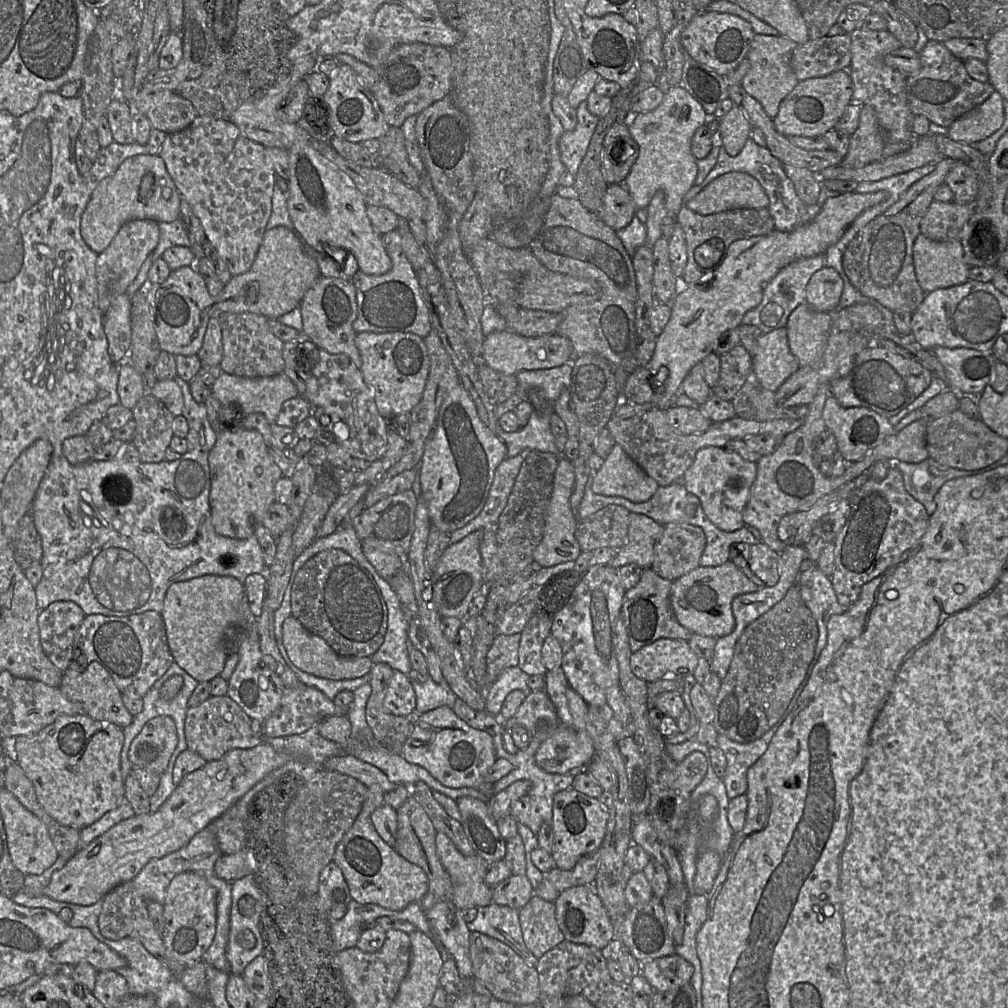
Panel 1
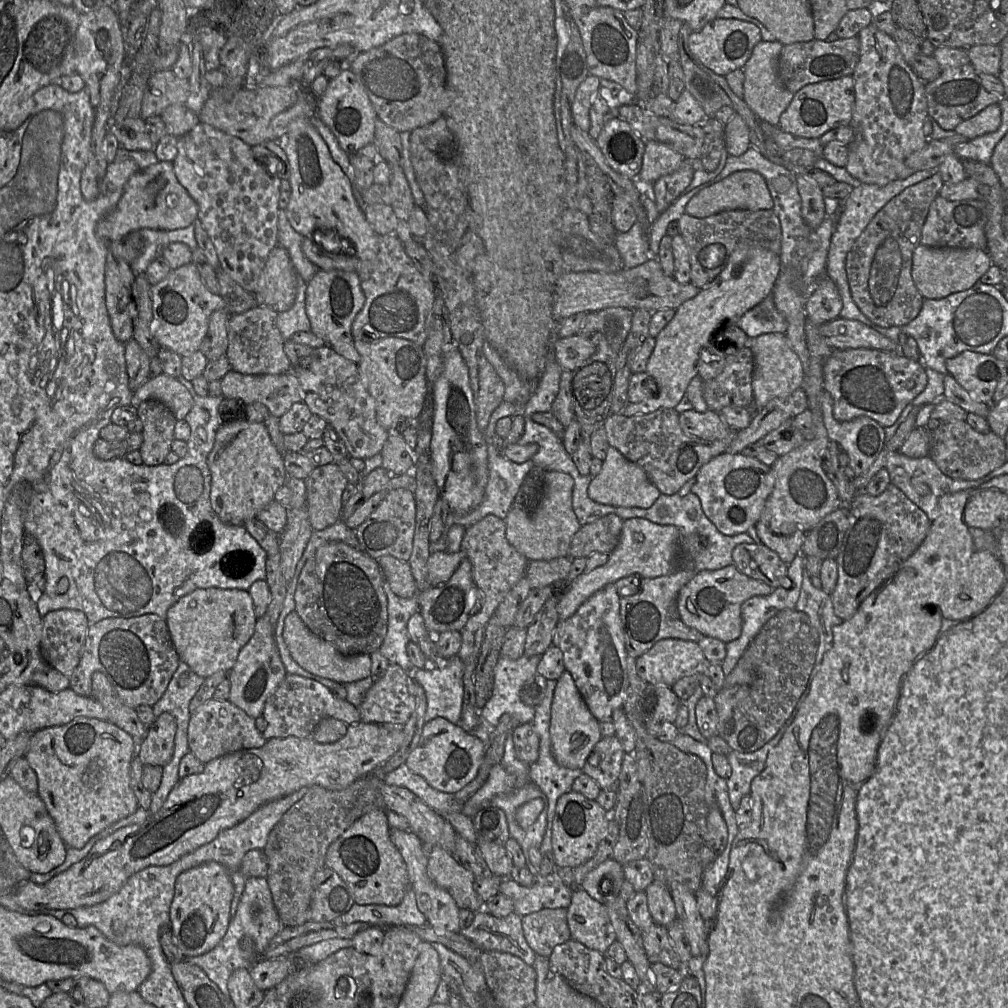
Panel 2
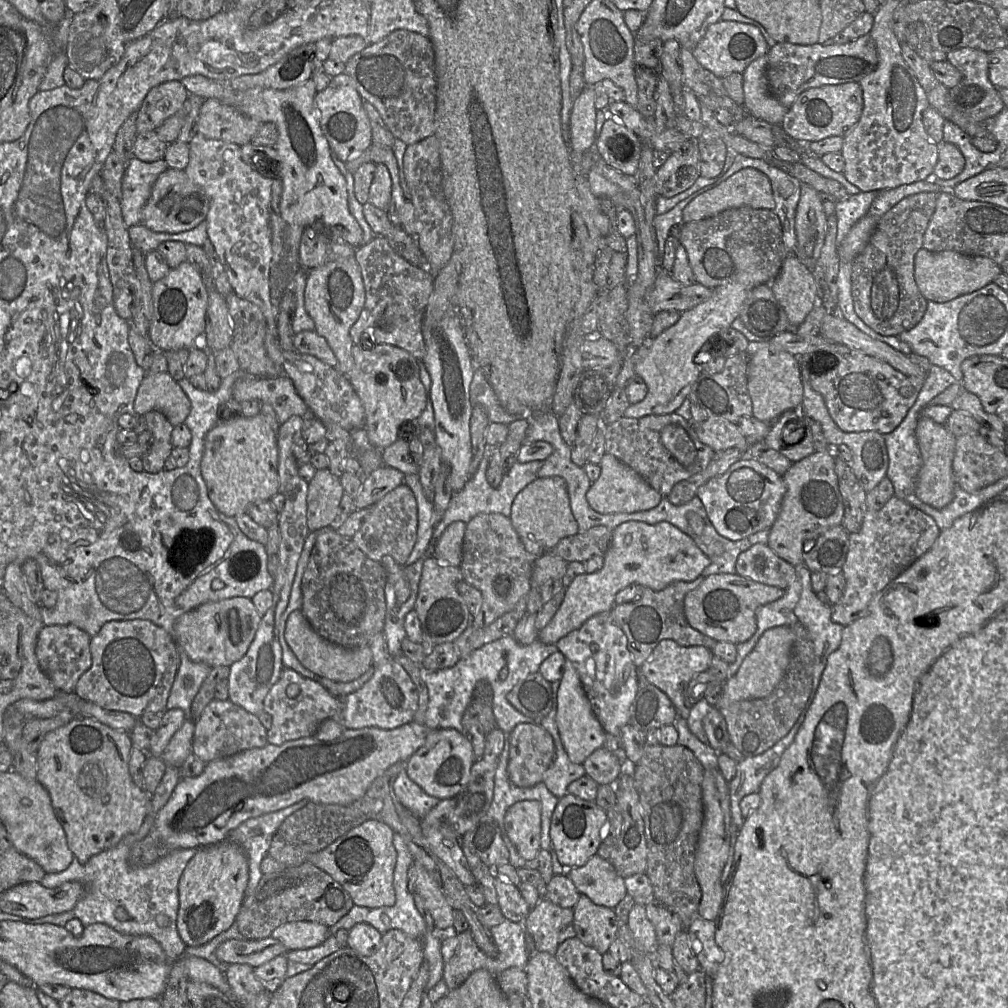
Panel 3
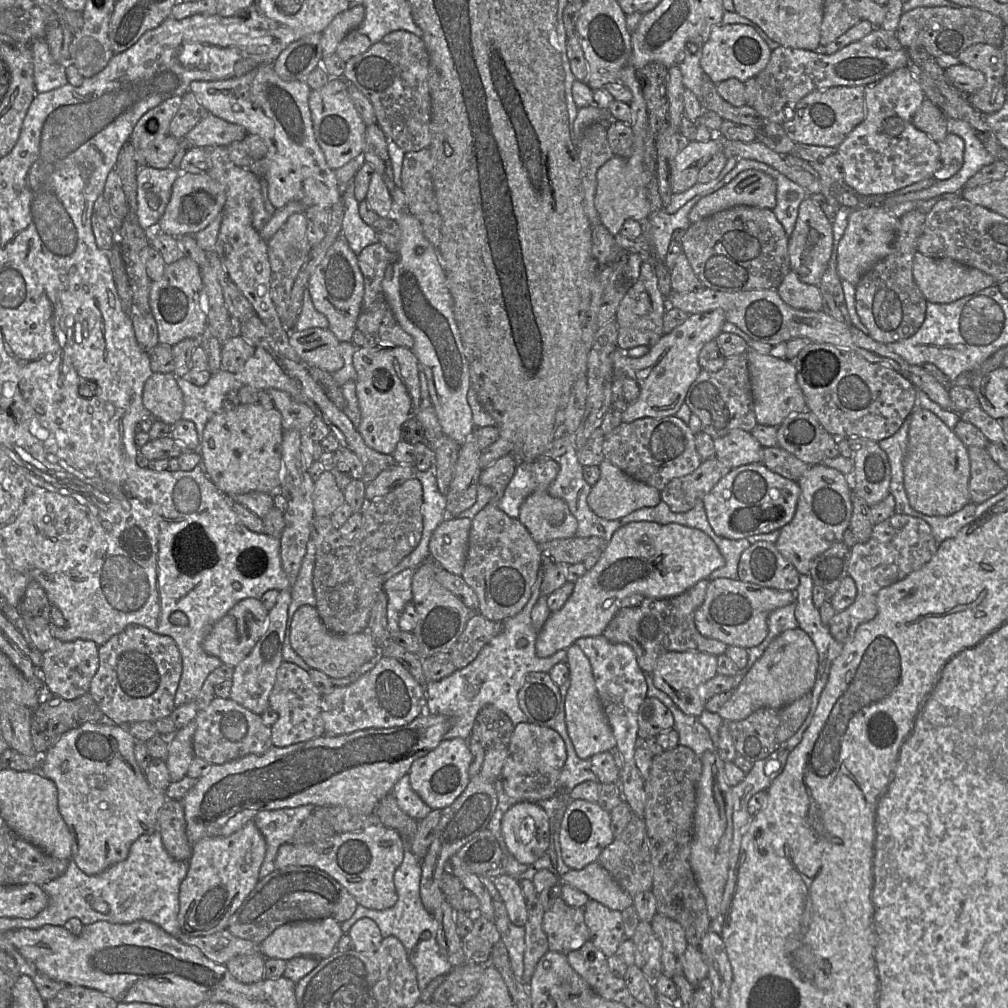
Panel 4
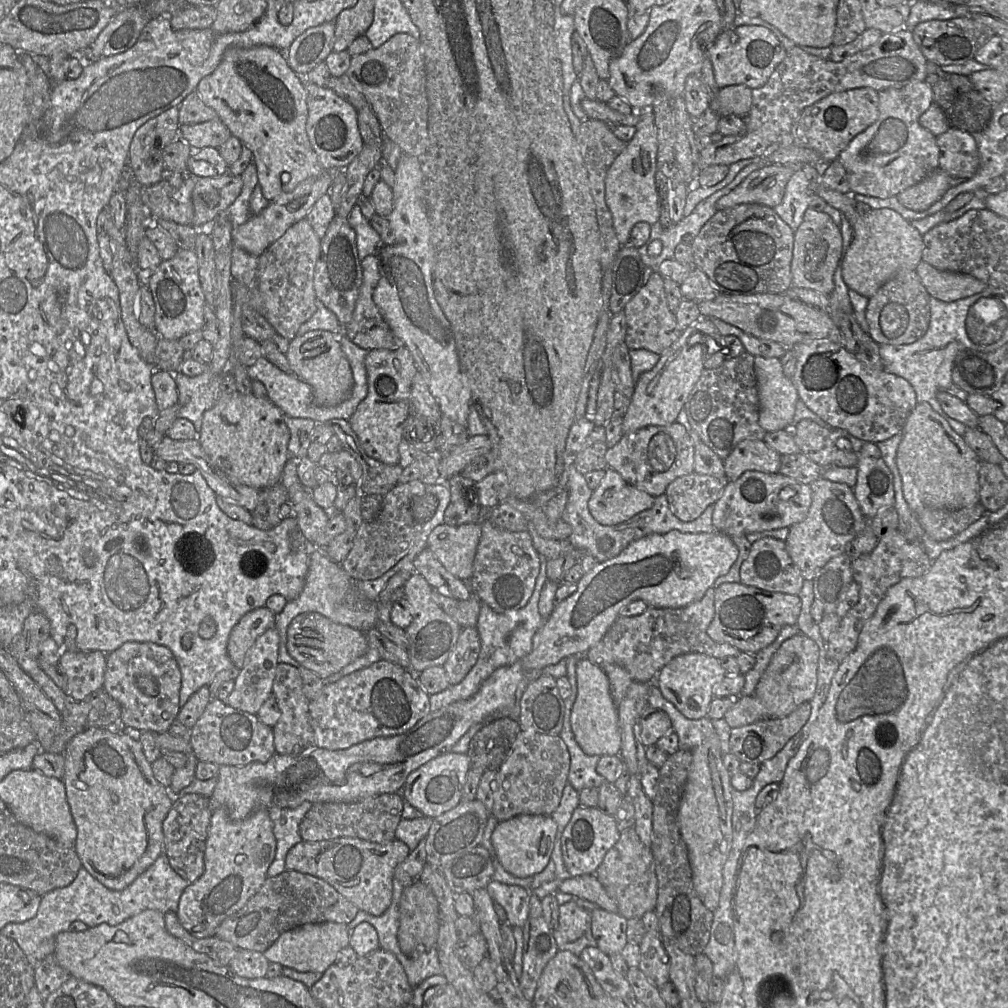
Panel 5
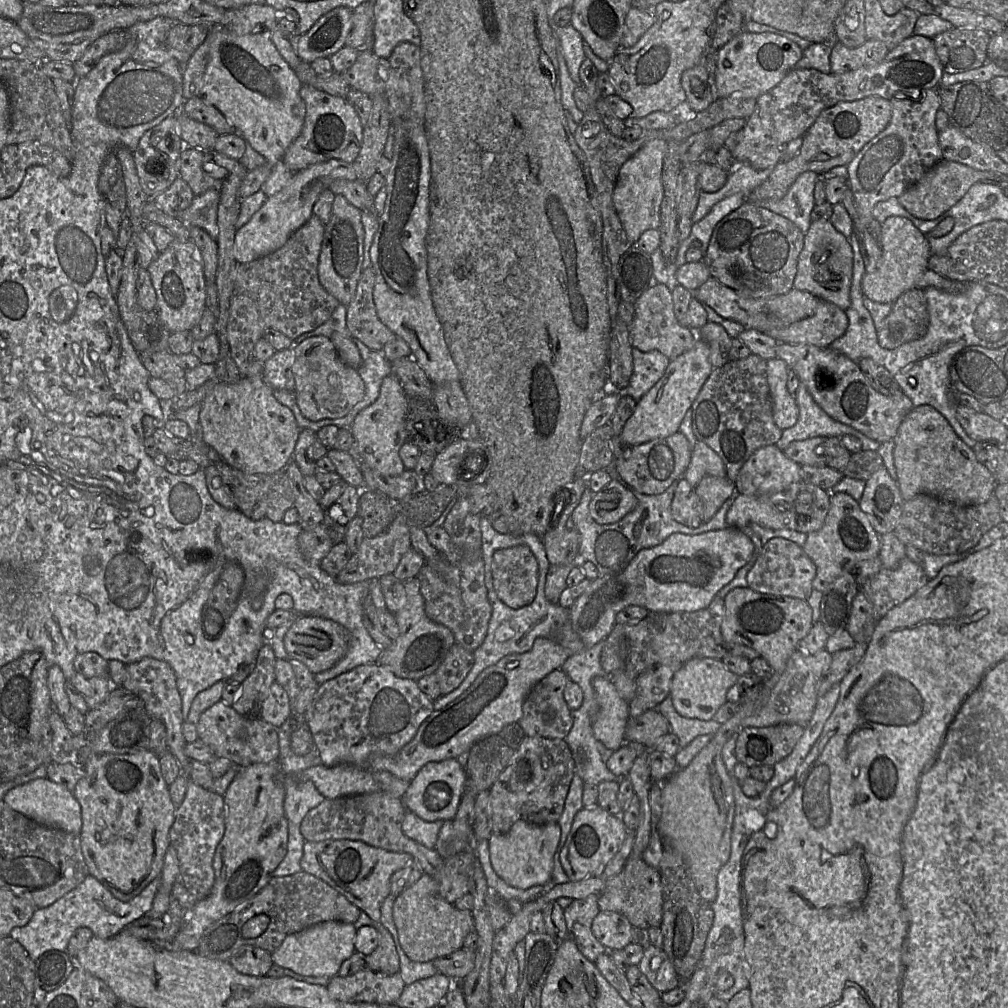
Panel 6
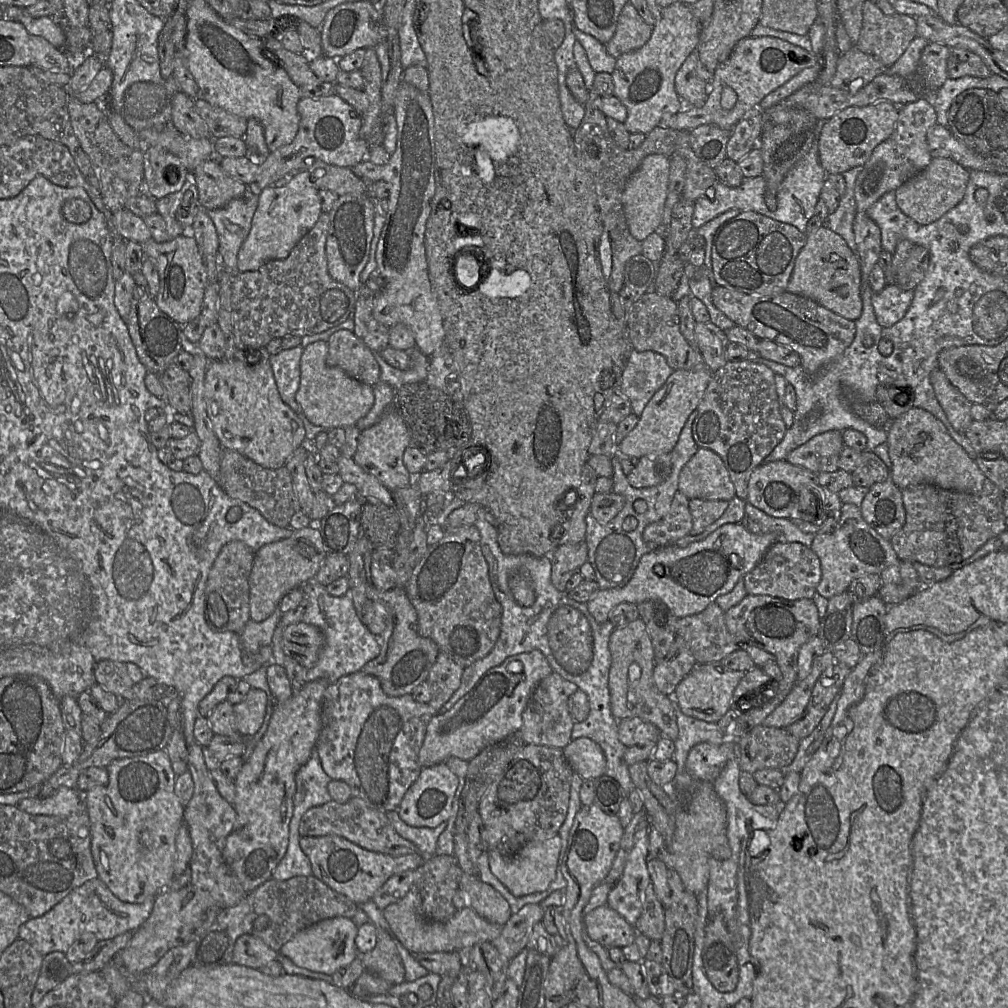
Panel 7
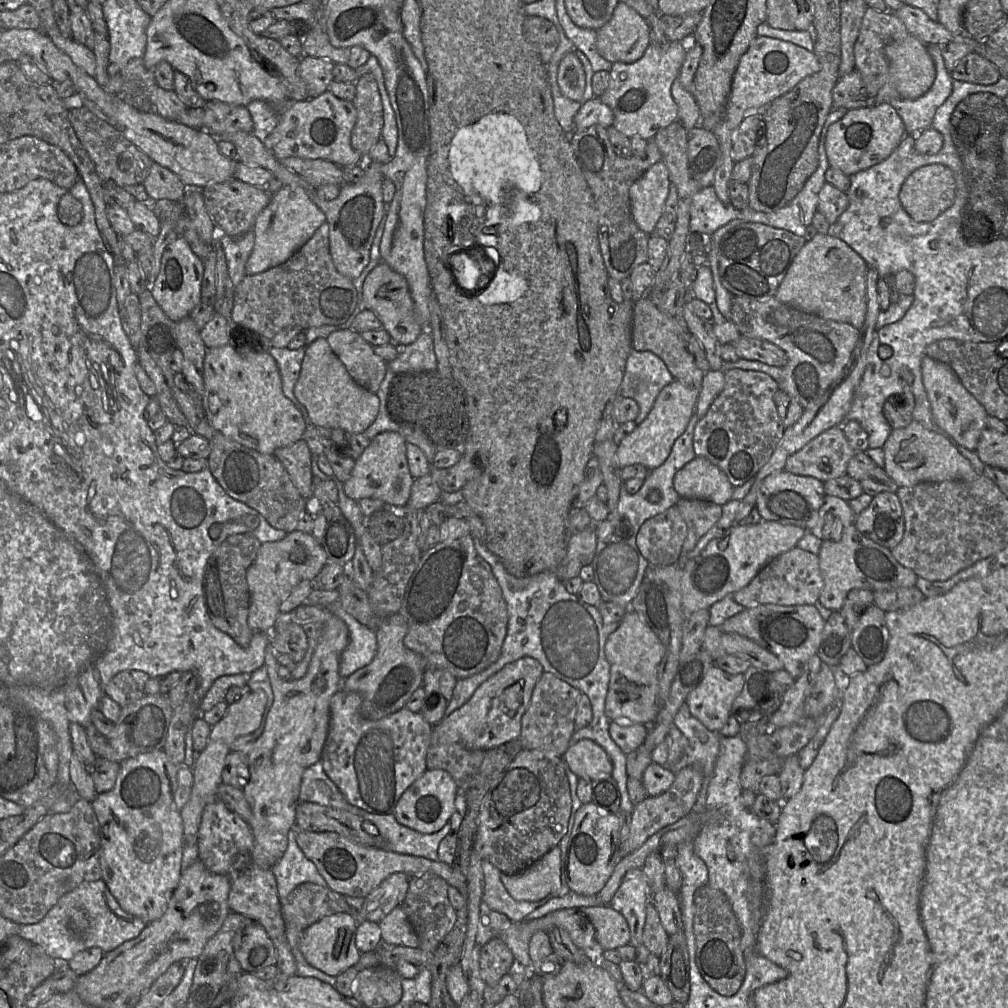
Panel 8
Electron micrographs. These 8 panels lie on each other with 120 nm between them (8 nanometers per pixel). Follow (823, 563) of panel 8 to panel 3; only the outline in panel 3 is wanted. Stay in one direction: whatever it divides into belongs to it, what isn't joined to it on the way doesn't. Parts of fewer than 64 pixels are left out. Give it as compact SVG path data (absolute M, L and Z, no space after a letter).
M815 451L793 463L782 479L786 492L778 516L769 529L767 545L777 556L796 567L803 564L805 541L816 540L826 530L842 524L844 505L832 451Z

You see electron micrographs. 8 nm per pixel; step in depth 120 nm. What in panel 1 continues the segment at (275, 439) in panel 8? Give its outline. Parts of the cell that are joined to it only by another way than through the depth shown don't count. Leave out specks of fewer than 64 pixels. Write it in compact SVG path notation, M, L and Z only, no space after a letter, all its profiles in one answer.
M222 429L209 452L210 468L209 505L211 522L221 536L246 539L275 502L275 485L283 477L280 467L269 454L263 436L254 429Z

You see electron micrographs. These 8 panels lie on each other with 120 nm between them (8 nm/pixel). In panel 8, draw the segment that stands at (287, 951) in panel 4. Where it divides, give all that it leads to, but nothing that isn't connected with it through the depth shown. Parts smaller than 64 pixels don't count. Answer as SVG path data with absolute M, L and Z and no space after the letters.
M347 912L326 916L304 930L299 943L300 952L311 966L336 977L359 962L362 953L355 943L357 927L357 920Z

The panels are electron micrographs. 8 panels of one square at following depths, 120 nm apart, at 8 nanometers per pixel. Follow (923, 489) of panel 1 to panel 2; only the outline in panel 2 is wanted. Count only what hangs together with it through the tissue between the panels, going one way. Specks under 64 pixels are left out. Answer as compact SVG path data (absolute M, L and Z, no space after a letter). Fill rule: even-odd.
M899 451L888 452L885 468L890 475L891 483L898 487L908 499L922 509L931 522L934 521L939 515L938 501L941 496L978 487L981 485L982 480L982 478L976 480L950 478L942 473L929 455L923 458L909 458L901 454ZM921 482L926 483L930 487L930 494L921 495L918 493L916 490L916 485Z

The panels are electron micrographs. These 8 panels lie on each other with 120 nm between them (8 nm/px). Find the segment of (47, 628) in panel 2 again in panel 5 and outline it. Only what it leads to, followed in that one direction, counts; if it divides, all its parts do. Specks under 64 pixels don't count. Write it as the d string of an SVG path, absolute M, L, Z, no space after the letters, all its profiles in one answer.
M69 651L61 653L58 666L67 680L66 695L81 701L102 689L106 668L106 653L101 651Z

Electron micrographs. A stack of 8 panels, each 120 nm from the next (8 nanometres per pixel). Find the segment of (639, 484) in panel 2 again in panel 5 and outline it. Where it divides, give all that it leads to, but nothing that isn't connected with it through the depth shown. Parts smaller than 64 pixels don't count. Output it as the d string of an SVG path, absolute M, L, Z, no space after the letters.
M607 467L600 484L592 492L588 508L598 523L611 526L650 509L654 498L628 484L620 474Z

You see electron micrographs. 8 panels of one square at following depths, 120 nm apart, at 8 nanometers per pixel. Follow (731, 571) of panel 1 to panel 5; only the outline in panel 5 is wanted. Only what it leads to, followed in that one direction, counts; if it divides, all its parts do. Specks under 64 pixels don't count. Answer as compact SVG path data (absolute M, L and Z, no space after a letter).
M723 583L715 590L715 615L707 634L741 652L757 654L770 645L786 625L797 625L802 608L798 595L769 592L742 583Z

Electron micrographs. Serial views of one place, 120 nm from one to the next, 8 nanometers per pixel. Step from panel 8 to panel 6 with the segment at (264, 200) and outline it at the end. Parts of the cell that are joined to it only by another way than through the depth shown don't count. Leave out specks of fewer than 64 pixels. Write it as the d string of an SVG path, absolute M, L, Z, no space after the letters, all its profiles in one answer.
M185 146L180 153L180 177L188 183L195 196L211 188L219 188L221 181L203 170L206 151Z

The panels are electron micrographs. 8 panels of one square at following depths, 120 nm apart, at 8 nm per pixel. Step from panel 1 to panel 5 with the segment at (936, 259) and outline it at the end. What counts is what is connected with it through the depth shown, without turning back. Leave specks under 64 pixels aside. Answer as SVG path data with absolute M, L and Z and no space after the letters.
M923 260L917 265L915 272L927 293L946 303L978 294L988 287L973 276L941 271Z

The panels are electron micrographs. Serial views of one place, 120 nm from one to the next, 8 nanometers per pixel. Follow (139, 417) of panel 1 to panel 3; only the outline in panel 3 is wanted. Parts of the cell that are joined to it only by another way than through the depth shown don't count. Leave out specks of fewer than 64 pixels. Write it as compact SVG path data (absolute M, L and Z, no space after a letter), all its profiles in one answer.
M149 411L143 415L146 427L152 434L152 443L142 456L144 471L157 473L164 469L165 461L174 448L171 435L174 426L159 411Z

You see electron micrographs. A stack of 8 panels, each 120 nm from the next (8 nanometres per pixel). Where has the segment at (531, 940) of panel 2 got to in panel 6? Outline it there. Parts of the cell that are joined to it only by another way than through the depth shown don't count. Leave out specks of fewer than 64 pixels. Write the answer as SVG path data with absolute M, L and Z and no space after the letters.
M597 894L583 899L573 899L571 904L564 909L568 936L575 941L584 957L593 963L599 955L608 952L591 930L592 922L600 912L598 899Z

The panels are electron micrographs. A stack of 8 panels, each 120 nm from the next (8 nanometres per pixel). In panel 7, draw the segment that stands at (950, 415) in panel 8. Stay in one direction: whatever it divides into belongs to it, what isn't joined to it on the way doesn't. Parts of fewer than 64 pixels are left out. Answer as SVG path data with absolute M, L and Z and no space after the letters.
M940 367L930 373L930 382L950 424L956 431L965 433L973 421L973 403L952 385Z

